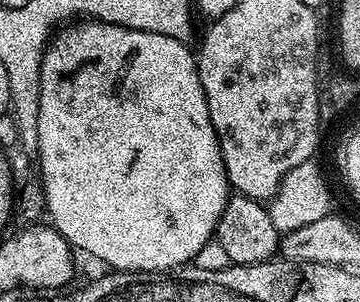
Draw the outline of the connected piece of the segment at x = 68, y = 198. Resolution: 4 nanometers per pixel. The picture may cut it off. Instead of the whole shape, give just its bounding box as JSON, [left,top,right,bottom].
[35,19,229,273]

